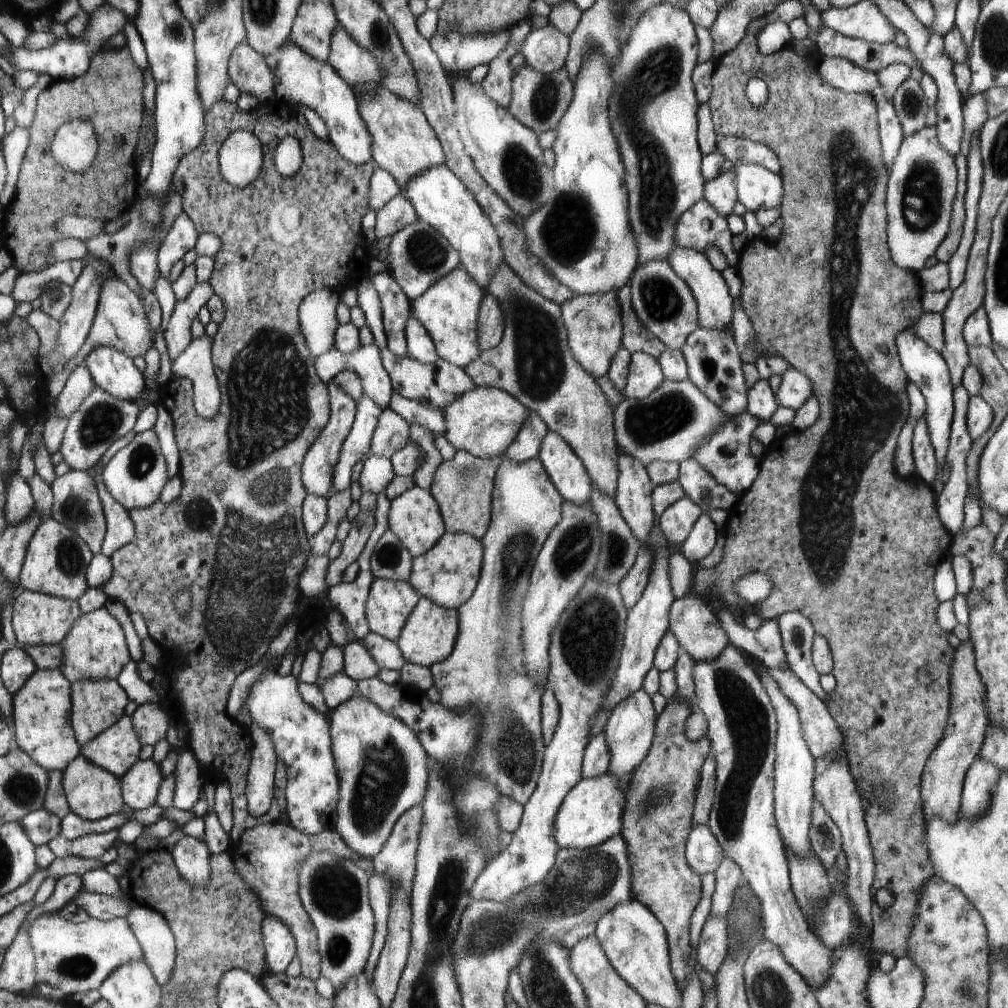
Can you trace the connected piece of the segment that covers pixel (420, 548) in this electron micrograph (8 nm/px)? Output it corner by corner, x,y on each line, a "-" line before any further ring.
416,485
391,501
388,528
399,538
412,557
424,554
444,534
445,528
436,500
429,490

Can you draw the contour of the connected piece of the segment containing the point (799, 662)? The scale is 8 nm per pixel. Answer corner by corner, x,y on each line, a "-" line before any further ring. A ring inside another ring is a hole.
786,611
777,621
787,666
818,698
830,703
830,696
821,687
820,675
814,668
811,657
811,646
816,633
812,623
798,611

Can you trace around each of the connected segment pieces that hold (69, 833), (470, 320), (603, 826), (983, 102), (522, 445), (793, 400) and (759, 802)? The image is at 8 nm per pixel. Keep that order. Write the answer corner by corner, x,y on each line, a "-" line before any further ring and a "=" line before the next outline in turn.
124,805
122,810
108,818
99,821
85,821
77,814
70,811
62,820
59,834
65,839
77,839
87,834
105,833
114,828
120,828
124,822
127,822
127,816
132,812
128,805
=
462,266
440,277
417,299
409,301
411,314
429,332
440,359
464,368
482,352
477,343
478,313
485,292
=
608,772
603,777
581,779
560,802
554,815
553,839
560,849
580,849
600,846
613,836
620,835
625,807
626,785
=
984,92
972,95
962,107
962,119
964,136
962,136
963,151
967,148
979,148
980,140
974,139
974,134
979,132
983,124
988,120
987,98
=
530,411
524,419
516,438
506,450
506,454
516,462
524,462
526,459
536,459
539,453
542,439
549,431
543,418
=
792,366
781,374
781,384
775,394
781,408
797,411
812,396
812,383
807,374
=
733,644
721,650
716,658
709,661
693,660
692,678
695,684
695,707
706,716
708,732
706,736
711,744
711,754
716,766
716,784
713,808
708,824
720,843
726,858
735,862
741,870
744,881
759,899
763,936
775,944
784,958
812,986
812,990
825,985
827,974
832,966
833,952
822,944
821,940
810,930
800,907
797,905
791,889
789,866
775,823
775,740
777,735
777,718
775,708
765,691
759,676
742,652

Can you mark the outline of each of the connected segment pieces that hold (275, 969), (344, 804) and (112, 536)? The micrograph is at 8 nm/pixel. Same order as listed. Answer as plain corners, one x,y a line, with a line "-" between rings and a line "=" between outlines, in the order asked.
266,913
261,922
261,933
266,970
270,970
270,973
284,973
296,954
293,932
281,918
=
357,694
329,712
328,721
339,782
333,829
358,857
373,859
386,844
400,816
424,800
429,756
403,722
=
130,431
126,436
113,442
99,460
99,466
96,468
96,472
94,472
94,480
96,480
95,486
97,487
97,493
103,506
107,524
107,531
103,538
101,552
109,557
111,554
114,554
114,551
118,551
124,545
134,540
135,524
130,518
129,511
127,511
122,504
116,502
116,500
112,498
112,495
106,490
102,480
102,471
108,464
108,461
116,453
119,453
136,435
136,432

